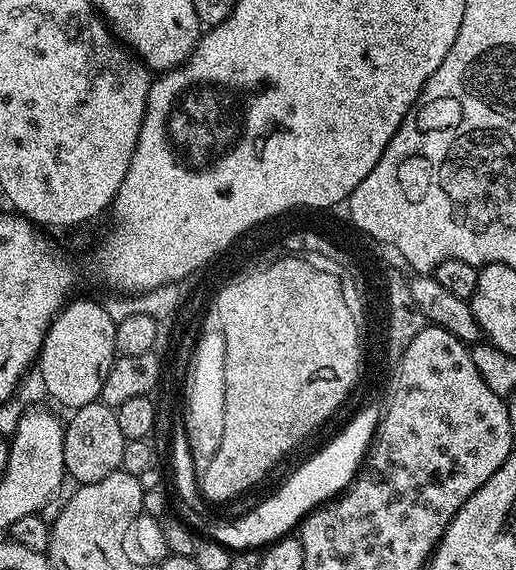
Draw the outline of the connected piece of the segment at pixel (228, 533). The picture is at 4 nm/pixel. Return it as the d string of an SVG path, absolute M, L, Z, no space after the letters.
M369 405L361 409L349 421L349 426L330 443L326 449L318 451L314 457L309 457L281 486L277 493L270 495L266 501L252 506L249 512L241 517L229 519L226 525L221 525L215 533L215 539L230 551L243 549L257 549L268 546L278 539L286 536L290 531L298 528L299 522L306 515L313 512L318 505L338 496L349 488L362 460L363 454L369 448L370 441L381 420L382 410Z

